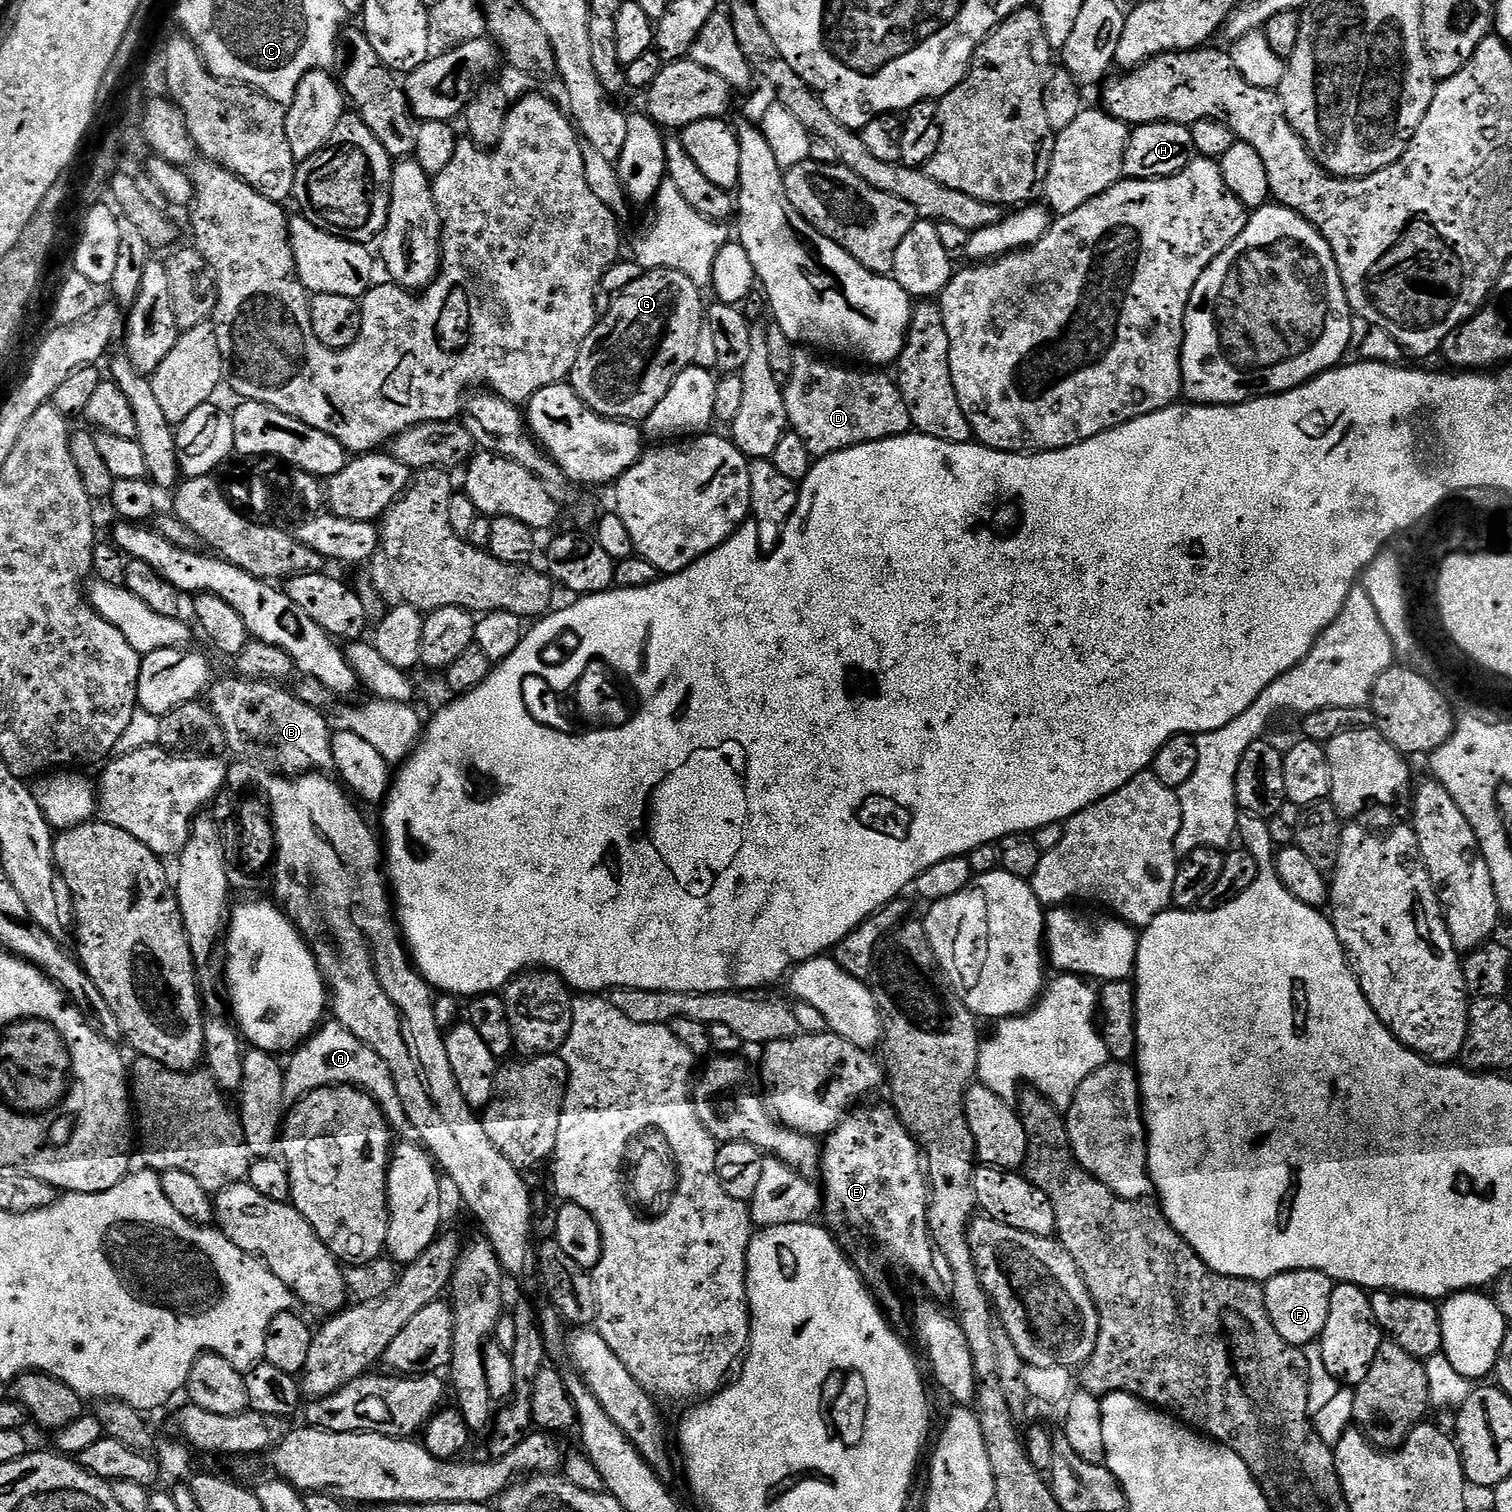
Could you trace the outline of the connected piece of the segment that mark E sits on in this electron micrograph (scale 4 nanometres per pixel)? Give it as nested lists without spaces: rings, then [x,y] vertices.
[[[895,1107],[860,1108],[844,1117],[842,1123],[831,1132],[822,1144],[822,1216],[827,1227],[845,1245],[861,1240],[854,1252],[854,1263],[860,1269],[860,1275],[870,1285],[871,1291],[878,1297],[879,1303],[889,1313],[900,1308],[900,1300],[892,1289],[886,1273],[880,1269],[880,1260],[872,1256],[871,1240],[877,1240],[884,1251],[884,1260],[896,1268],[905,1268],[916,1276],[928,1280],[938,1268],[938,1253],[932,1242],[928,1229],[928,1206],[930,1193],[928,1191],[928,1173],[922,1159],[920,1145],[908,1132],[908,1127],[900,1121]]]

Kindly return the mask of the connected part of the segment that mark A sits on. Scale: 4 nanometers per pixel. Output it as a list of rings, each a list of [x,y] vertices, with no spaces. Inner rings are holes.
[[[334,1022],[325,1023],[318,1028],[299,1048],[293,1051],[287,1061],[283,1082],[283,1100],[285,1107],[299,1103],[306,1092],[324,1087],[337,1087],[349,1084],[370,1093],[376,1104],[382,1109],[393,1133],[405,1143],[417,1143],[419,1136],[406,1114],[397,1084],[390,1074],[389,1064],[370,1046],[366,1046],[354,1034],[339,1028]],[[329,1023],[329,1024],[328,1024]],[[328,1024],[328,1025],[327,1025]]]

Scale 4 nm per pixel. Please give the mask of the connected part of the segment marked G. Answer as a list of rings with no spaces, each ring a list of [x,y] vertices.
[[[656,268],[641,274],[638,278],[638,282],[630,282],[630,286],[626,286],[626,290],[622,290],[620,295],[609,303],[612,305],[609,306],[608,313],[606,313],[605,316],[603,313],[603,315],[597,319],[594,330],[590,330],[586,342],[582,342],[582,350],[578,350],[578,362],[574,362],[572,375],[570,377],[572,389],[578,394],[578,398],[582,398],[582,402],[586,402],[586,406],[591,412],[597,412],[599,416],[604,416],[607,420],[643,422],[647,419],[654,408],[662,402],[662,398],[666,397],[667,391],[670,390],[674,380],[678,378],[684,370],[696,363],[698,338],[706,326],[706,300],[703,300],[700,294],[702,294],[702,288],[695,285],[686,274],[679,273],[678,270]]]

